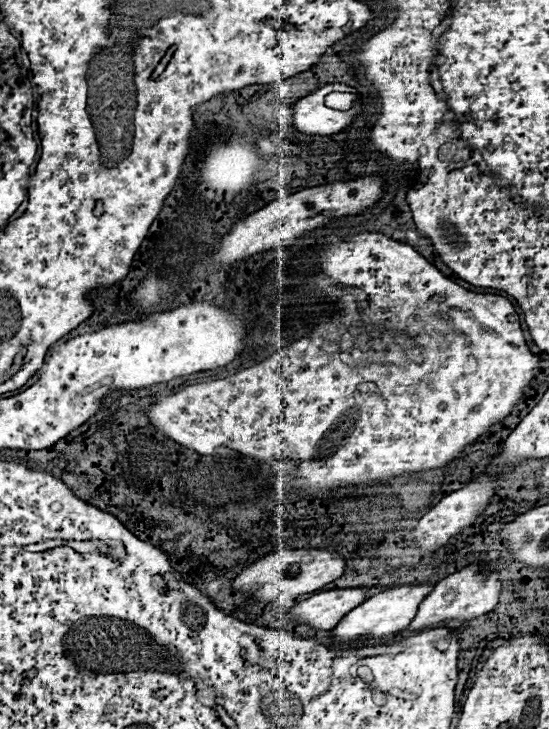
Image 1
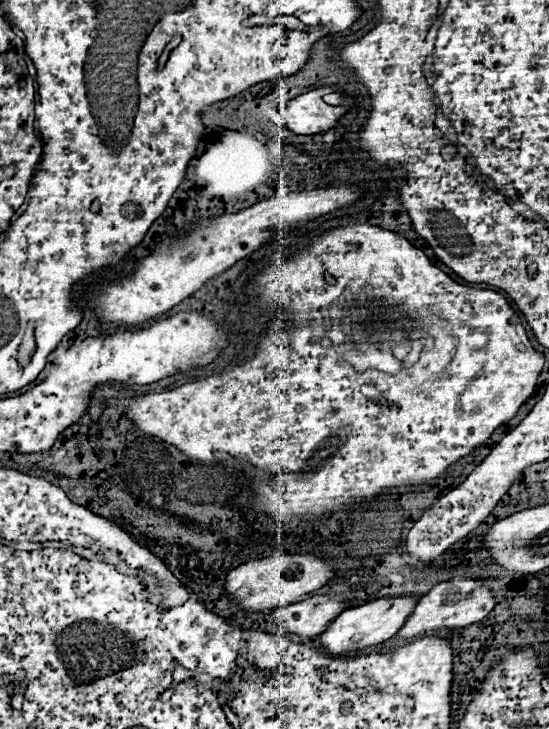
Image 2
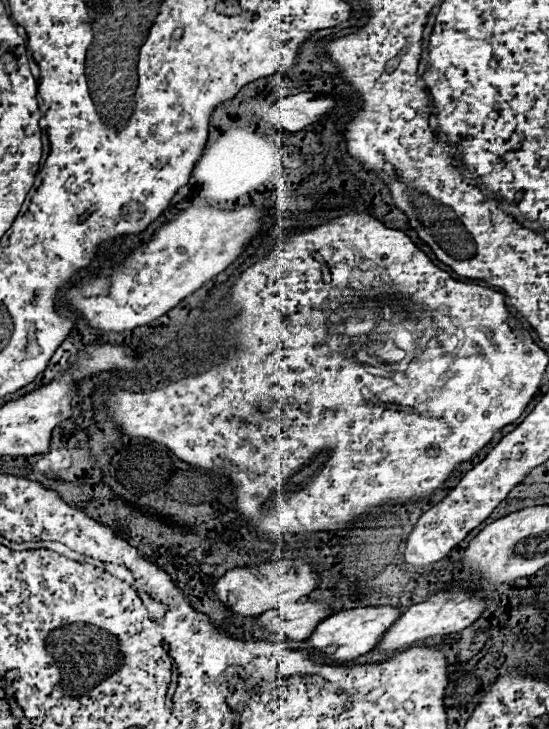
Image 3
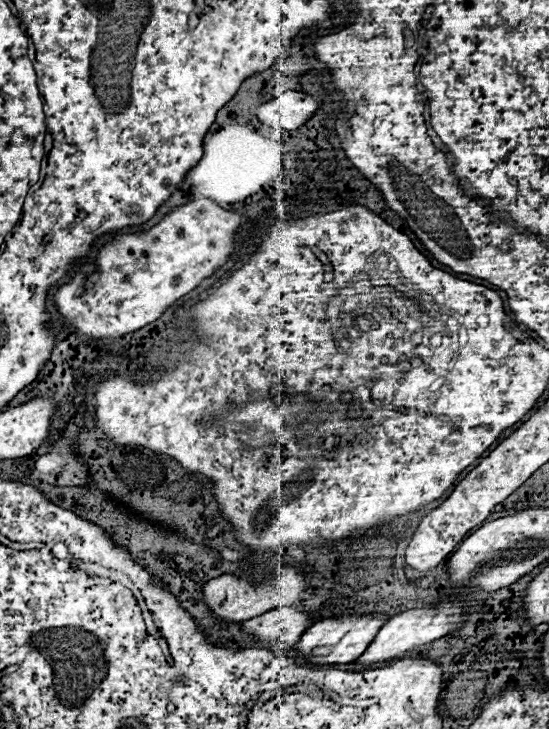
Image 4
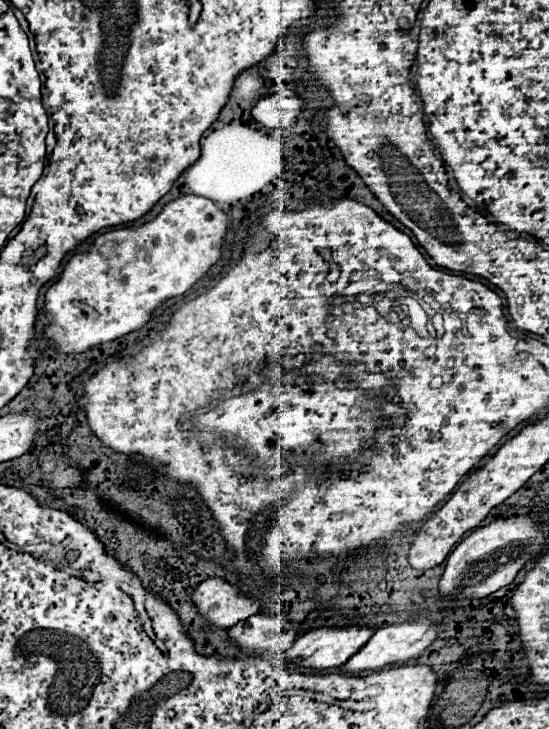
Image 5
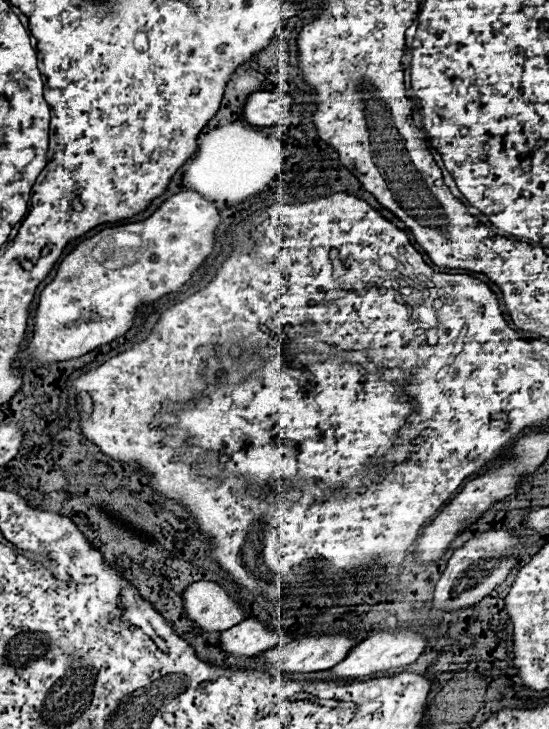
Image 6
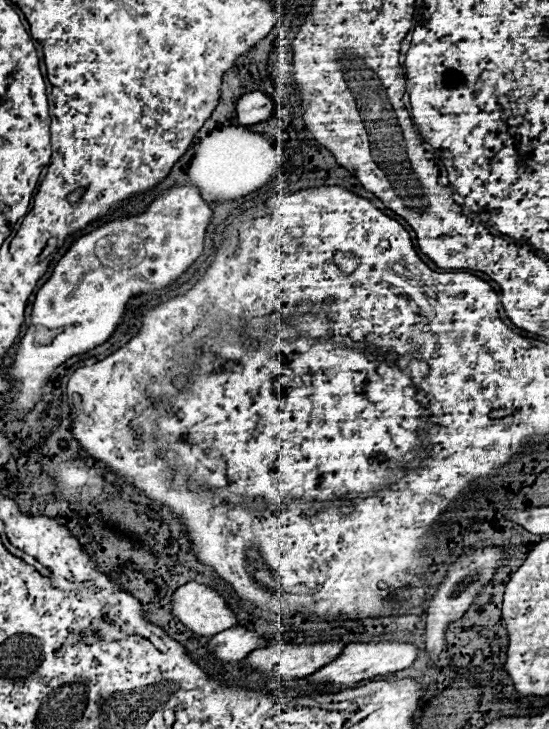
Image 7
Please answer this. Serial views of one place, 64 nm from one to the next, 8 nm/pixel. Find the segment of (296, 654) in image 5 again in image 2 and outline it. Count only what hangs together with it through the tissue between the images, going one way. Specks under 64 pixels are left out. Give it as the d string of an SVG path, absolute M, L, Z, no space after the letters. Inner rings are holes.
M388 596L388 598L368 602L364 606L358 606L358 608L348 608L342 614L338 614L336 620L332 620L326 626L326 630L318 636L320 648L332 656L346 656L348 652L358 652L368 646L382 644L384 640L392 638L394 632L398 632L406 616L414 610L414 604L416 604L416 598L412 596L398 596L398 598Z

